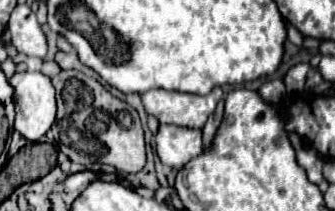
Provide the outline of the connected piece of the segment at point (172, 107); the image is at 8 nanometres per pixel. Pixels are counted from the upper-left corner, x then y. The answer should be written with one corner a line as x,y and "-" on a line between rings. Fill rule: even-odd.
214,87
208,95
190,95
178,91
152,89
142,95
142,103
148,115
154,115
160,123
202,129
206,119
214,113
216,103
224,97
220,87

